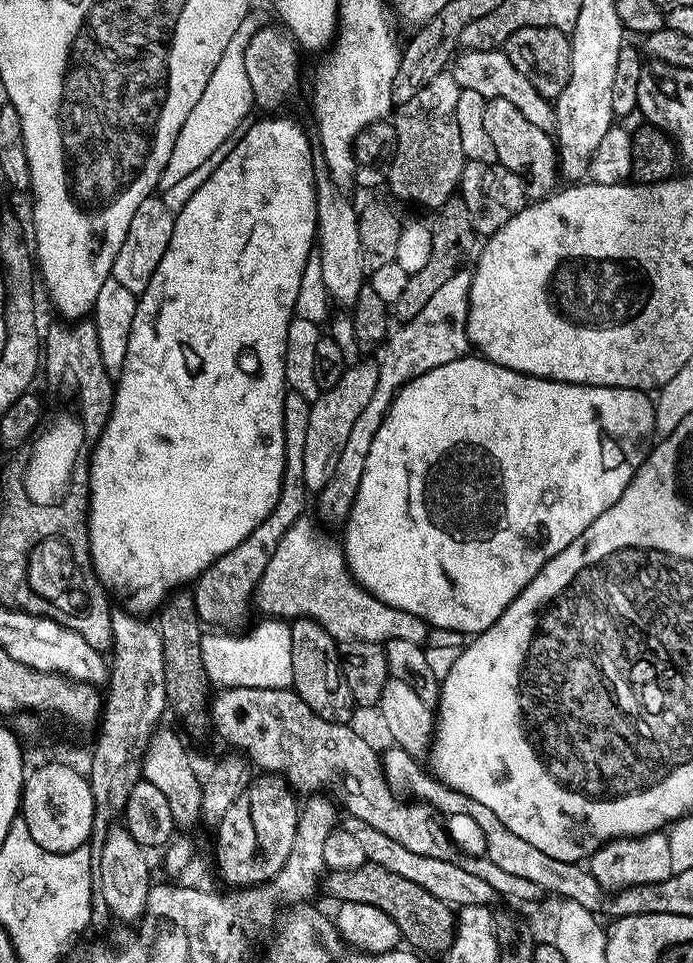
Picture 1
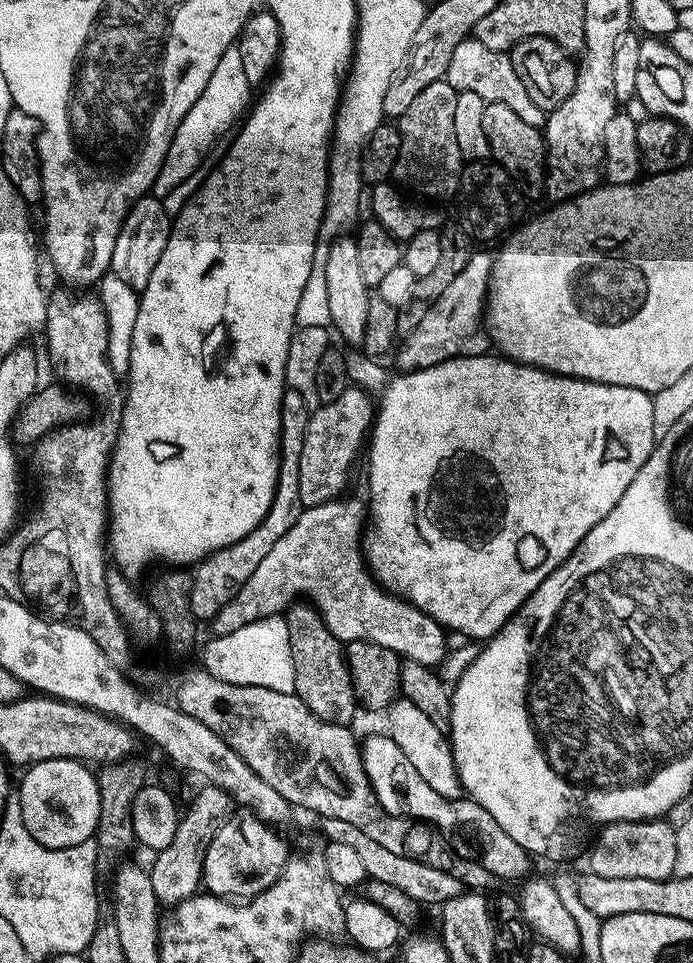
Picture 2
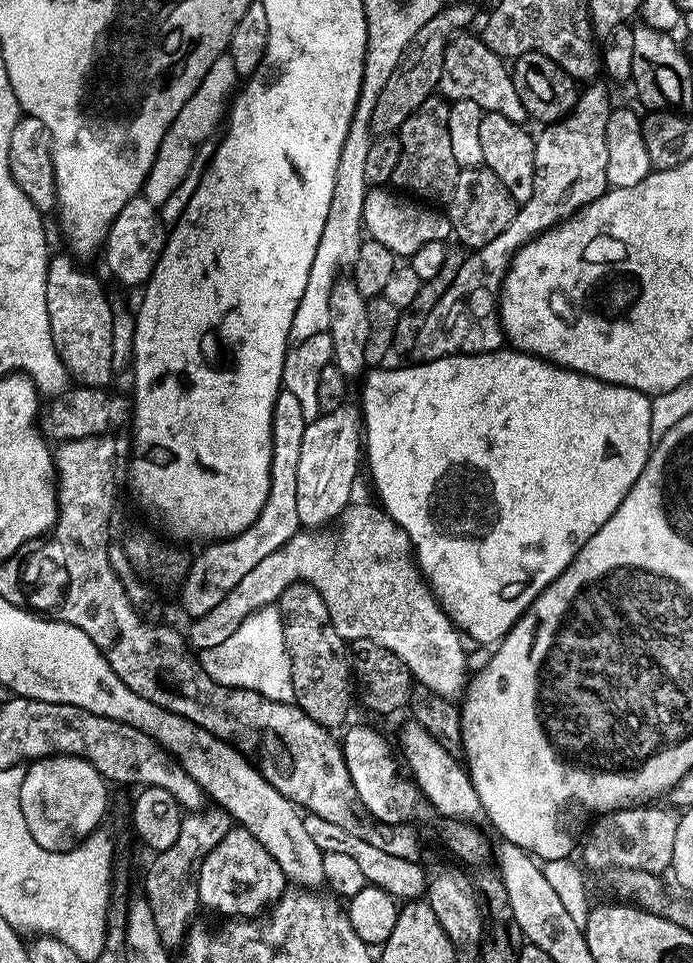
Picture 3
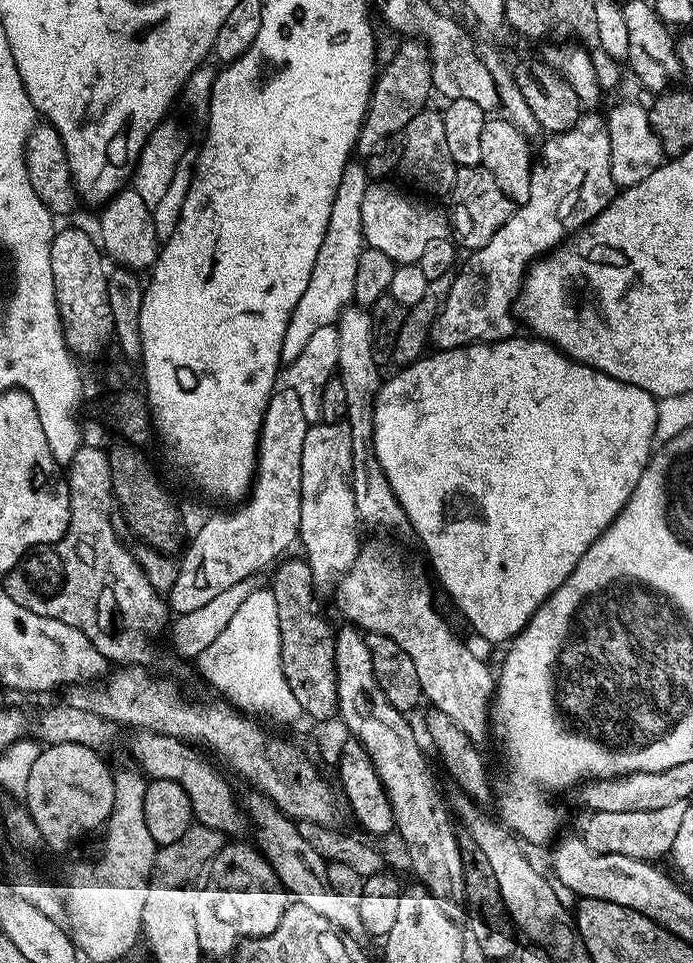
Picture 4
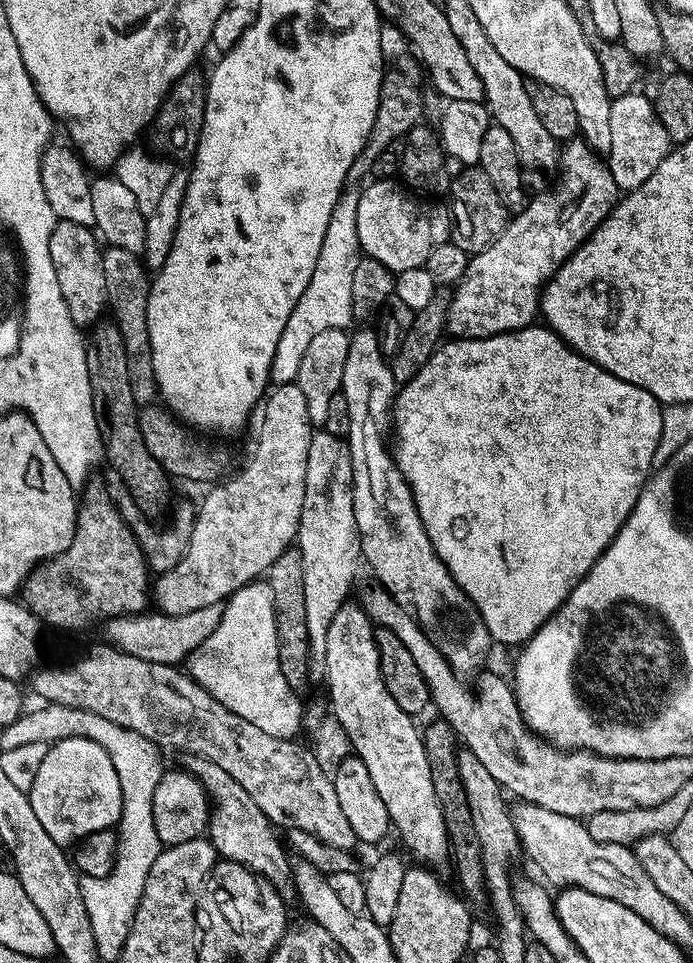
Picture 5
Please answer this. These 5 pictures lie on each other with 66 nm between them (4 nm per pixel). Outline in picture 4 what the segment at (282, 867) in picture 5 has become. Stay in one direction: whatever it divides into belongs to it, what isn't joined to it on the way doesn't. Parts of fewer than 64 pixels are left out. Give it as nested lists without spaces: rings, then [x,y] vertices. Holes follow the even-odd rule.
[[[137,731],[132,740],[132,756],[137,760],[139,771],[148,780],[169,780],[178,782],[182,790],[190,798],[192,815],[195,823],[206,826],[210,830],[218,830],[225,837],[236,838],[240,831],[246,828],[246,812],[236,801],[228,780],[211,764],[211,759],[206,760],[196,753],[197,749],[185,740],[163,736],[157,732]]]

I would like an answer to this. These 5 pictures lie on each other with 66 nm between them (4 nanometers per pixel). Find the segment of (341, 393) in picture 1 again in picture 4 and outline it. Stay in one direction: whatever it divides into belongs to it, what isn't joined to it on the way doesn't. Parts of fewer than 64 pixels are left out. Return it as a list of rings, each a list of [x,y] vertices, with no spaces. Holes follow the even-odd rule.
[[[344,422],[313,424],[306,430],[306,442],[302,442],[302,514],[298,540],[301,545],[304,543],[303,555],[312,571],[312,582],[321,593],[331,593],[350,566],[354,566],[356,555],[362,547],[356,524],[358,517],[352,489],[352,435],[348,425]]]

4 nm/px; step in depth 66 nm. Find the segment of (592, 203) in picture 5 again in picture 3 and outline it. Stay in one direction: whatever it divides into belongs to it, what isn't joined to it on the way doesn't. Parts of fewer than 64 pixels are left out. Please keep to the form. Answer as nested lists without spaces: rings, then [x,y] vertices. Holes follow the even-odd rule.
[[[592,82],[588,88],[576,97],[576,105],[572,107],[572,113],[556,120],[552,124],[545,124],[535,137],[534,146],[534,194],[525,204],[519,205],[516,217],[486,246],[469,251],[464,257],[462,266],[450,282],[446,294],[438,298],[438,302],[430,311],[424,313],[422,330],[418,330],[414,356],[417,361],[437,360],[443,356],[469,356],[475,352],[498,352],[505,347],[506,337],[503,328],[500,327],[500,310],[494,306],[494,301],[500,295],[500,286],[504,283],[504,276],[508,273],[508,266],[512,263],[512,256],[524,244],[528,244],[555,224],[561,224],[563,220],[573,216],[575,212],[585,208],[590,202],[594,202],[599,196],[608,191],[610,185],[606,178],[606,122],[610,118],[614,107],[613,101],[608,101],[608,92],[600,85],[600,82]]]

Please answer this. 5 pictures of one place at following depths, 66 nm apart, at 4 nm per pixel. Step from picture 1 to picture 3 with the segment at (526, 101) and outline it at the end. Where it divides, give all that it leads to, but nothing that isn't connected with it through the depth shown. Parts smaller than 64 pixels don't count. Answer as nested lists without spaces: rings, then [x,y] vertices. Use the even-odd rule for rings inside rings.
[[[456,34],[444,47],[439,95],[452,102],[458,99],[478,102],[484,112],[497,112],[510,118],[515,124],[524,124],[526,113],[522,98],[518,98],[509,65],[507,68],[502,57],[489,50],[479,35],[468,35]]]

